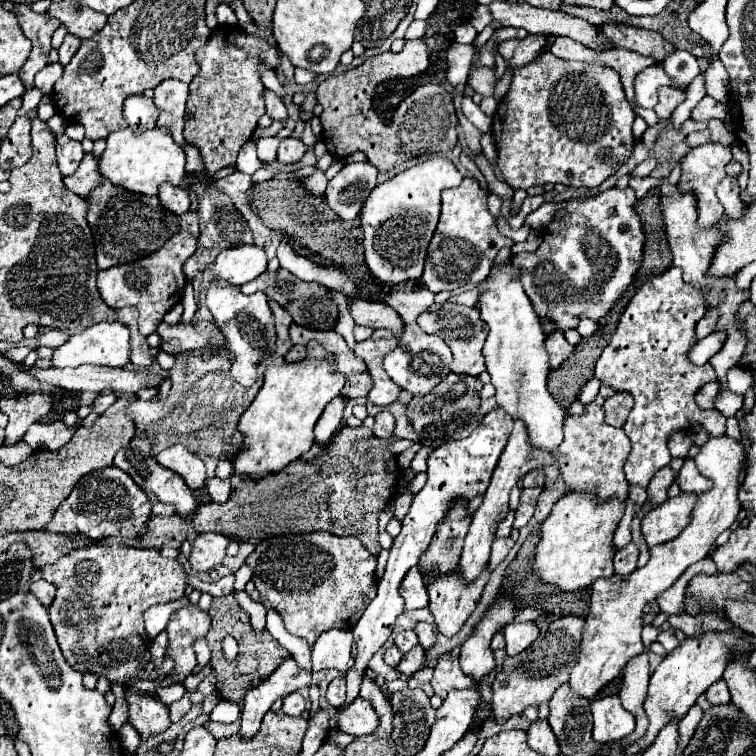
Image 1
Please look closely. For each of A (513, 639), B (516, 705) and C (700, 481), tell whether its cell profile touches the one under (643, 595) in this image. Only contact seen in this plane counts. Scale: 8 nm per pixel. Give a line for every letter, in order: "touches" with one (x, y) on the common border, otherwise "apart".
A: apart
B: touches (579, 651)
C: touches (703, 475)

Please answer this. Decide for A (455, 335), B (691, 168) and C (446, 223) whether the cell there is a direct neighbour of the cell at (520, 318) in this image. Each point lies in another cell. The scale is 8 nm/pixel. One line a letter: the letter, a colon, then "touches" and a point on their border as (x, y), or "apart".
A: touches (486, 336)
B: apart
C: touches (489, 271)

